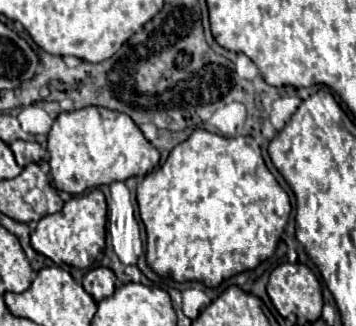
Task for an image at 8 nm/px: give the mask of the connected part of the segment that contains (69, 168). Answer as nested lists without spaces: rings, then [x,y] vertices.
[[[94,105],[70,113],[60,113],[56,117],[48,133],[48,153],[50,153],[50,173],[54,179],[52,185],[56,189],[64,189],[70,195],[80,195],[86,189],[110,185],[114,181],[126,181],[128,177],[148,175],[160,160],[160,153],[156,151],[156,147],[144,137],[140,127],[128,115],[106,107],[94,107]]]

